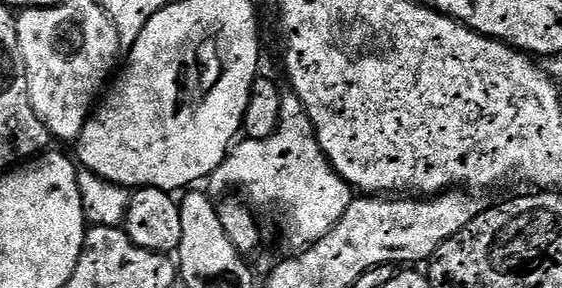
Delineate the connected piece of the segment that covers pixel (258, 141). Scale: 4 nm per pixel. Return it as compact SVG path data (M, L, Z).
M291 90L281 93L280 123L276 125L275 134L237 141L223 164L212 173L210 185L213 195L223 195L228 192L223 190L231 186L245 186L247 197L253 203L277 202L284 209L284 230L289 244L296 246L292 248L313 246L322 240L322 236L342 220L354 197L353 187L328 162L306 108L299 95Z

